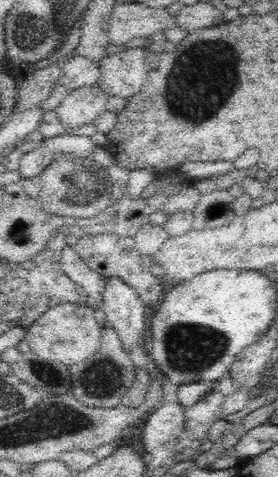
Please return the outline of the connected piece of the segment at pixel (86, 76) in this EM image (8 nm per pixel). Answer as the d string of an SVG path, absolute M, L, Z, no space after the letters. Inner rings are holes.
M75 54L61 69L59 82L71 92L71 89L93 85L99 76L99 62Z

